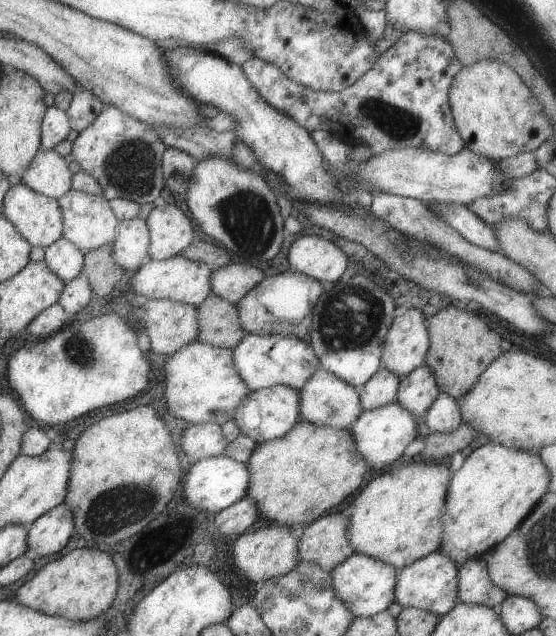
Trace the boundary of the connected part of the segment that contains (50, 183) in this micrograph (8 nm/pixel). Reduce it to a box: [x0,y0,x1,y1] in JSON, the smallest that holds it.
[17,149,71,200]

